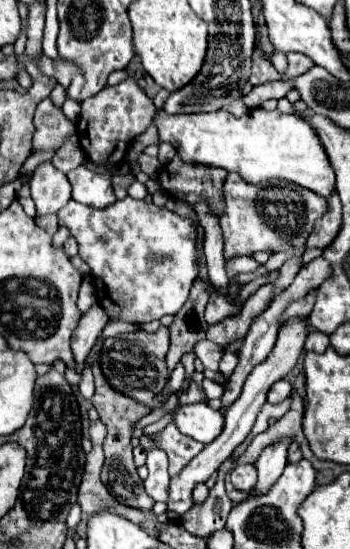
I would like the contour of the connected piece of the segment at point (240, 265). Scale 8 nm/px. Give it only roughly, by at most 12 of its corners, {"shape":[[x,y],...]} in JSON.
{"shape":[[247,256],[226,262],[229,283],[215,289],[226,293],[232,280],[241,273],[255,272],[261,265]]}

